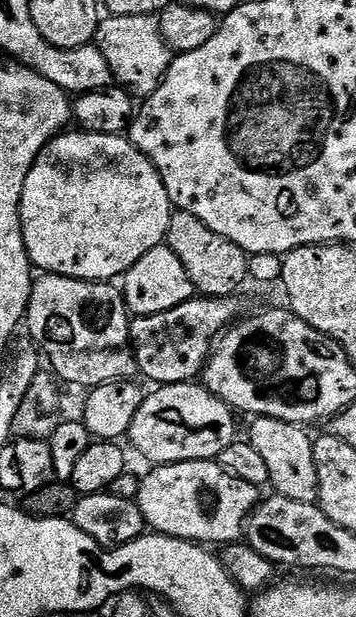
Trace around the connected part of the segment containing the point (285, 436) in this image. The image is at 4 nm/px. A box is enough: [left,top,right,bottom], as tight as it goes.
[246,416,320,502]

